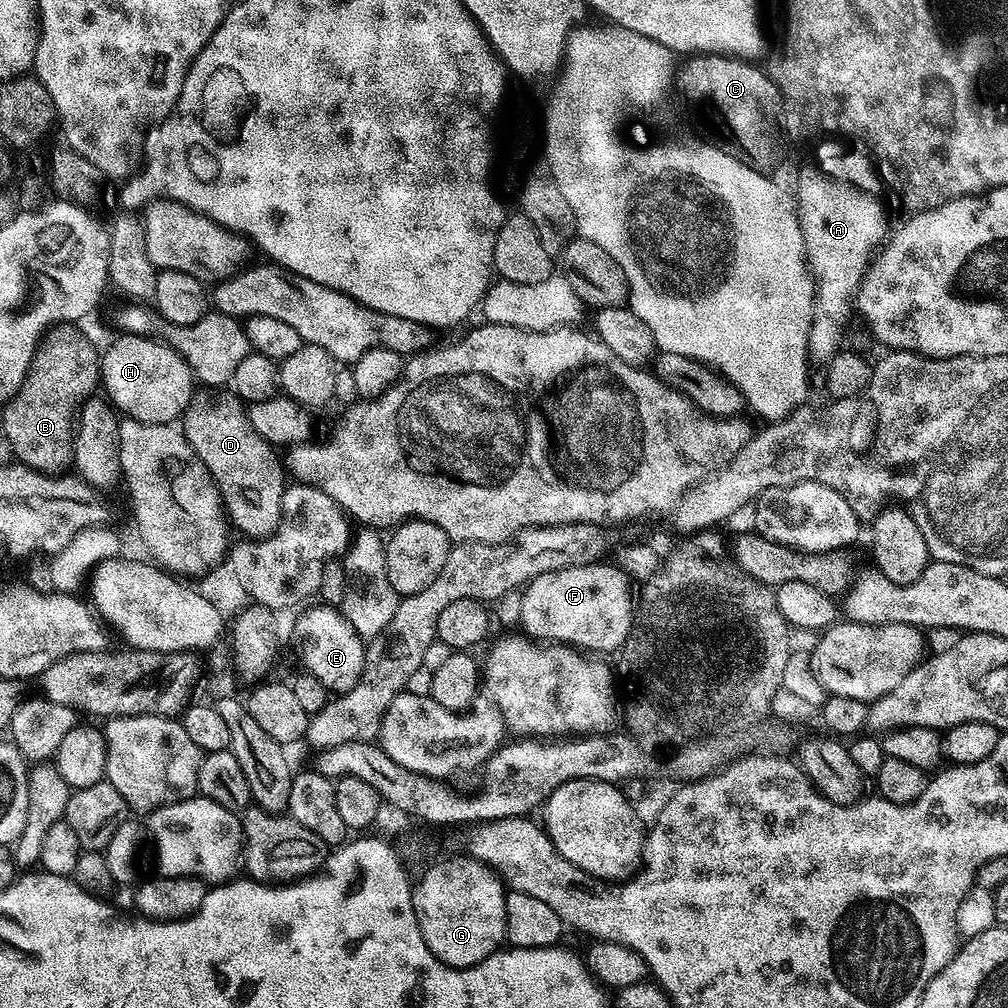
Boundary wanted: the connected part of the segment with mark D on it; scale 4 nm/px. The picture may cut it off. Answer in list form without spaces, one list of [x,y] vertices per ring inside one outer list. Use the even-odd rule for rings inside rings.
[[[235,394],[228,396],[216,396],[209,404],[204,404],[200,409],[189,411],[182,424],[184,437],[198,458],[210,470],[212,480],[220,488],[220,497],[224,503],[224,511],[230,521],[231,527],[236,528],[245,537],[256,542],[265,538],[275,537],[279,532],[284,514],[284,490],[286,487],[286,468],[276,457],[277,449],[269,444],[267,440],[251,428],[248,421],[248,410],[244,401],[237,398]]]

